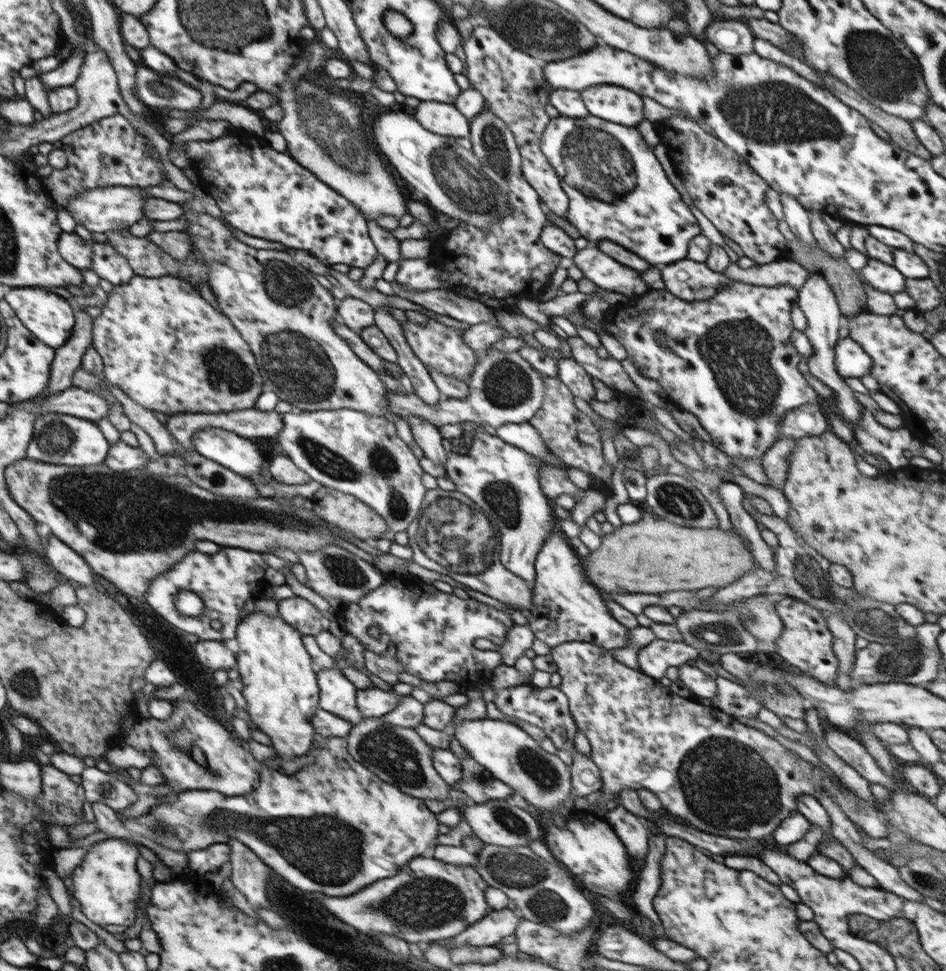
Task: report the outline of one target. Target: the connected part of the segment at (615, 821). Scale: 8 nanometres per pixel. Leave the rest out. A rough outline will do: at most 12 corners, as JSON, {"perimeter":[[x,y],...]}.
{"perimeter":[[622,805],[607,812],[629,856],[647,857],[650,832]]}

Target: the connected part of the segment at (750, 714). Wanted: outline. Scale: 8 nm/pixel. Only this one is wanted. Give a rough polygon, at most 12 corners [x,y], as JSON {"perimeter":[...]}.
{"perimeter":[[718,677],[712,706],[734,717],[762,709],[740,684]]}

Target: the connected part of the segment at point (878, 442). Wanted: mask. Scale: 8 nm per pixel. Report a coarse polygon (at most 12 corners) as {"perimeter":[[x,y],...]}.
{"perimeter":[[864,407],[852,426],[859,448],[878,454],[892,471],[921,456],[922,440],[908,429],[882,426]]}

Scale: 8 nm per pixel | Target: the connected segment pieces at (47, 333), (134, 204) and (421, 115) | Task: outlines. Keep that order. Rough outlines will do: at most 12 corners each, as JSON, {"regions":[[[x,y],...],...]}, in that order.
{"regions":[[[11,288],[3,300],[52,348],[75,328],[74,310],[42,288]],[[98,187],[67,210],[92,232],[128,229],[150,197],[138,187]],[[421,101],[413,117],[448,139],[470,137],[470,121],[453,104]]]}

